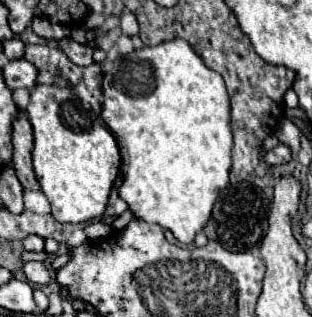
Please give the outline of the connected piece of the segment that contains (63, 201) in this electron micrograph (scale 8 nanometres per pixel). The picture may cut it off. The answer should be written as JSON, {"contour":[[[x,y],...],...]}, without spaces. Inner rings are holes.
{"contour":[[[36,85],[30,95],[26,113],[34,127],[34,149],[32,149],[34,173],[40,183],[42,193],[48,197],[52,205],[54,219],[60,223],[82,223],[82,221],[104,215],[112,185],[120,171],[120,151],[118,151],[114,135],[104,125],[100,125],[98,117],[92,111],[84,113],[80,109],[74,91],[68,87]]]}

